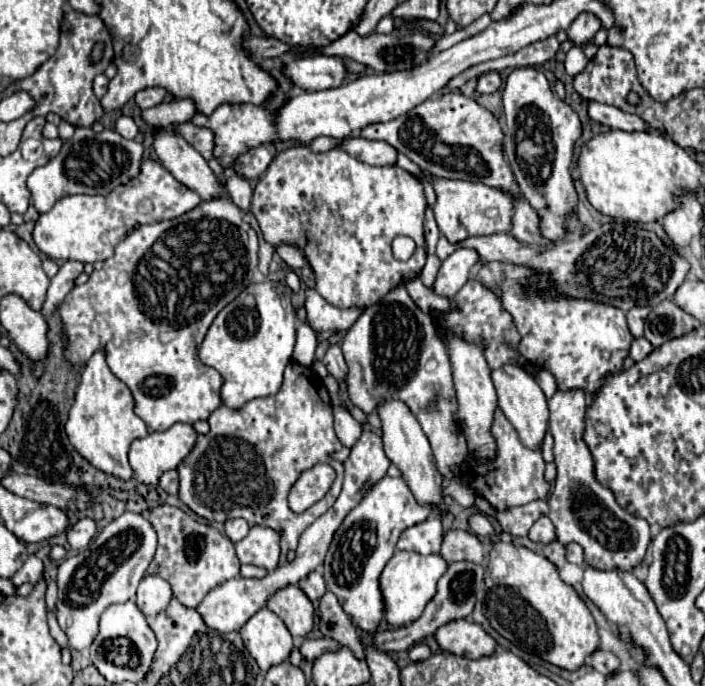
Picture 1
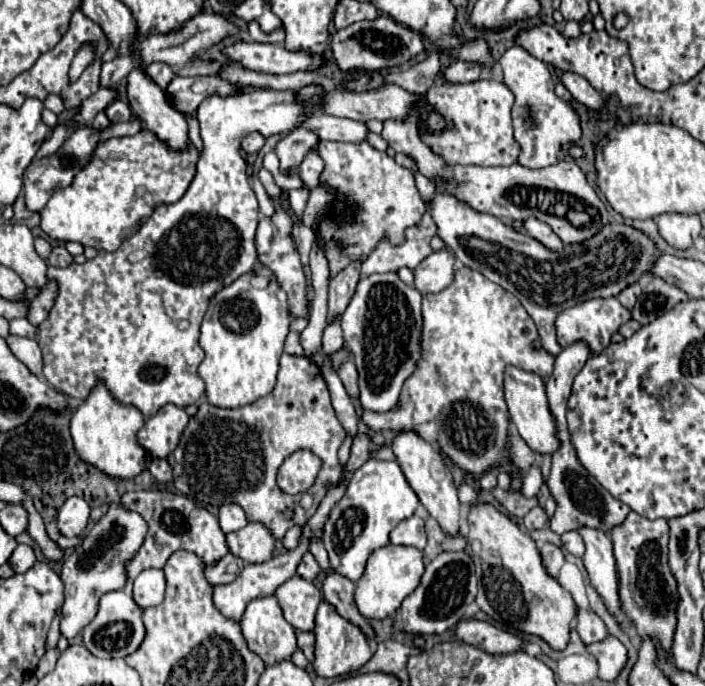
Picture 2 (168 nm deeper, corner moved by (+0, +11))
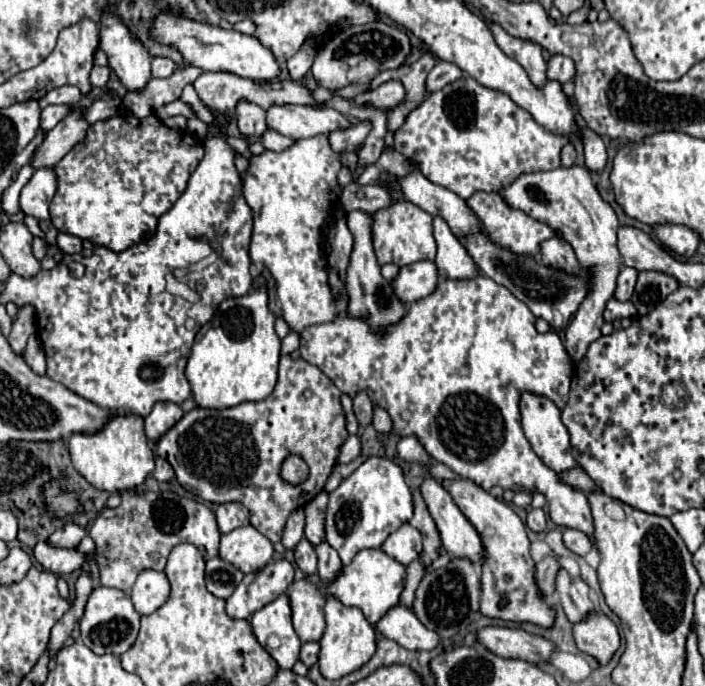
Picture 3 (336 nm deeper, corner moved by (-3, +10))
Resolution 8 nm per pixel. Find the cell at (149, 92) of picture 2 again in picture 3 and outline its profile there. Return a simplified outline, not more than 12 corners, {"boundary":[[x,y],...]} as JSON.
{"boundary":[[115,13],[101,17],[99,47],[125,89],[143,89],[151,57]]}

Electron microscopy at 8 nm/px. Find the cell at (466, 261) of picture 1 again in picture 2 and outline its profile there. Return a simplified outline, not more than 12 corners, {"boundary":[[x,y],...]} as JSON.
{"boundary":[[432,252],[414,274],[416,290],[440,292],[454,280],[454,254]]}

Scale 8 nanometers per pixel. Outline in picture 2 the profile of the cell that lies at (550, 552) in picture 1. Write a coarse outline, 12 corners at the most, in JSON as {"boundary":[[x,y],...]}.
{"boundary":[[556,544],[540,548],[542,560],[550,576],[558,576],[564,554]]}

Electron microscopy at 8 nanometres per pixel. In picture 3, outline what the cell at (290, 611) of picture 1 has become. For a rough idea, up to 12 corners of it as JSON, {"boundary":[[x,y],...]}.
{"boundary":[[311,581],[289,587],[299,639],[319,641],[325,597]]}

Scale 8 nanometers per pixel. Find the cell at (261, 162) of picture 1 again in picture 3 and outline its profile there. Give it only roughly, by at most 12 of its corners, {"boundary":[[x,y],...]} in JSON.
{"boundary":[[241,99],[235,119],[241,135],[267,131],[265,109]]}

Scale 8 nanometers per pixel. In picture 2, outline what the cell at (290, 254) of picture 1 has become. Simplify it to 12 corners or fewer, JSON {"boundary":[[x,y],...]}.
{"boundary":[[255,174],[249,179],[258,200],[261,214],[271,217],[275,208],[260,179]]}

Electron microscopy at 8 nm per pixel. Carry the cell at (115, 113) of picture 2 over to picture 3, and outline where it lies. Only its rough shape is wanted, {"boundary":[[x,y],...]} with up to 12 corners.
{"boundary":[[97,99],[85,111],[87,123],[119,113],[119,99]]}

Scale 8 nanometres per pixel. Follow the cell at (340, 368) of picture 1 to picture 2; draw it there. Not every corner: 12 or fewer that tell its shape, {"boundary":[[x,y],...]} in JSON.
{"boundary":[[352,360],[338,368],[338,376],[350,396],[358,396],[358,374]]}

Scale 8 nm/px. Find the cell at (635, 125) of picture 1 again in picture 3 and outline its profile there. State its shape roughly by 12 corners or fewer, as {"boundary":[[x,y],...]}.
{"boundary":[[551,55],[547,77],[567,83],[575,79],[571,57]]}

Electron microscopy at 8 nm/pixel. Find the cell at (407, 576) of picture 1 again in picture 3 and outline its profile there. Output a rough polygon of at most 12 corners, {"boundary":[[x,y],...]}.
{"boundary":[[359,551],[323,585],[375,625],[399,603],[405,567]]}

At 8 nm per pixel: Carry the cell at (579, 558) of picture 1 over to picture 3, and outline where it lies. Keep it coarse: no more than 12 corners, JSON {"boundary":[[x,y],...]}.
{"boundary":[[563,529],[563,541],[577,555],[587,555],[591,539],[579,529]]}

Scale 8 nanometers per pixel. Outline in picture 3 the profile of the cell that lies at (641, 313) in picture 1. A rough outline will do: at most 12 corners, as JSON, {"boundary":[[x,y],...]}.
{"boundary":[[623,267],[617,277],[615,299],[629,301],[637,271]]}

